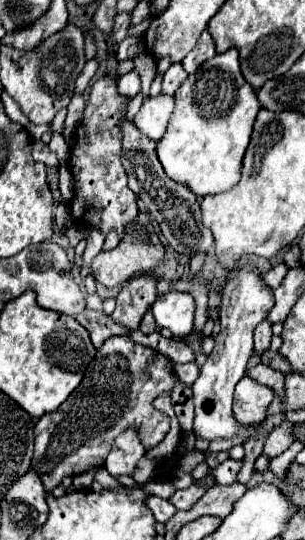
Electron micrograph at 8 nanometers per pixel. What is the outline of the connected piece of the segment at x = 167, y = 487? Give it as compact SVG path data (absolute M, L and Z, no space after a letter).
M148 481L143 485L148 493L163 499L169 499L176 491L171 481Z

